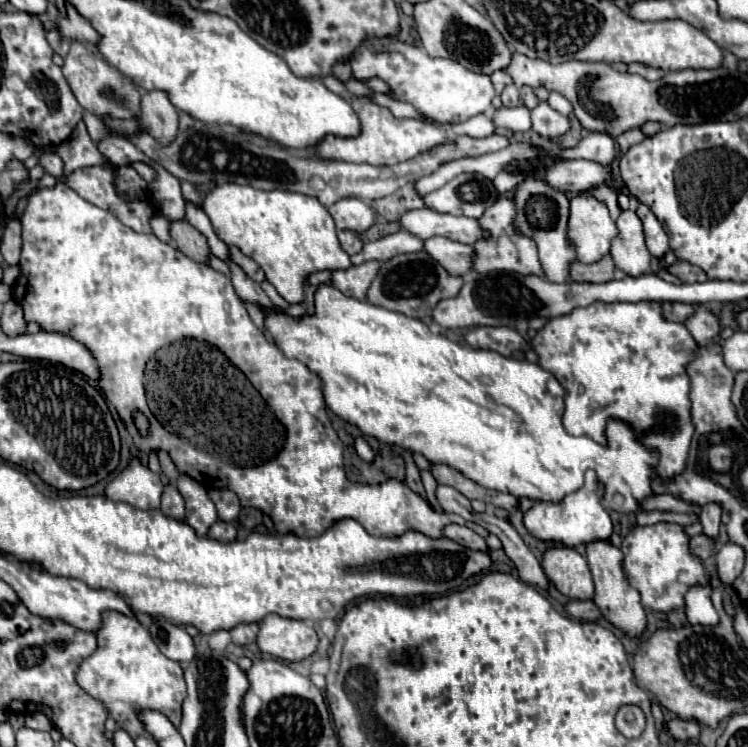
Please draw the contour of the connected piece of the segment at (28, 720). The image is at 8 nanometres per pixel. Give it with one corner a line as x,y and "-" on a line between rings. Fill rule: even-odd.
31,713
25,715
25,725
31,729
41,729
41,731
51,731
51,721
43,713

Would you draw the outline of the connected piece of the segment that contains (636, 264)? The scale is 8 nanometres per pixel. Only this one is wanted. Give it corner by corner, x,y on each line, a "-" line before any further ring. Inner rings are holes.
623,211
617,219
617,229
619,235
613,239
611,245
611,257
615,261
615,267
619,267
631,277
639,277
647,273
651,255
645,247
643,225
637,213

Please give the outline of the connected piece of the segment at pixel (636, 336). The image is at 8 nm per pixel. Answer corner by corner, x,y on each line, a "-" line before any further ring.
595,301
587,307
575,307
569,315
549,319
543,329
537,331
531,347
539,355
539,367
553,373
565,389
565,413
563,425
571,435
587,435
593,441
607,445
605,429
609,419
627,423
639,437
639,441
657,451
659,461
655,475
663,481
681,475
687,467
693,421
689,401
689,375
687,367
697,355
697,343
683,323
667,321
663,317
663,305
655,301
617,301
603,303

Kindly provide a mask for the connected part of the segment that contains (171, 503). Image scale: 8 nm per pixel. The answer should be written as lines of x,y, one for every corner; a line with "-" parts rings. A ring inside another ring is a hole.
175,485
165,487
163,491
163,499
161,499
161,513
177,519
177,521
185,521
185,505
183,505
183,497
179,495

